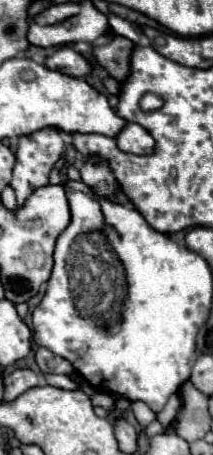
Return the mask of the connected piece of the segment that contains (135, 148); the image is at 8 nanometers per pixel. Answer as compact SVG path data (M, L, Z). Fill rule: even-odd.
M127 123L125 129L117 135L117 147L133 155L151 155L155 153L155 139L137 123Z

